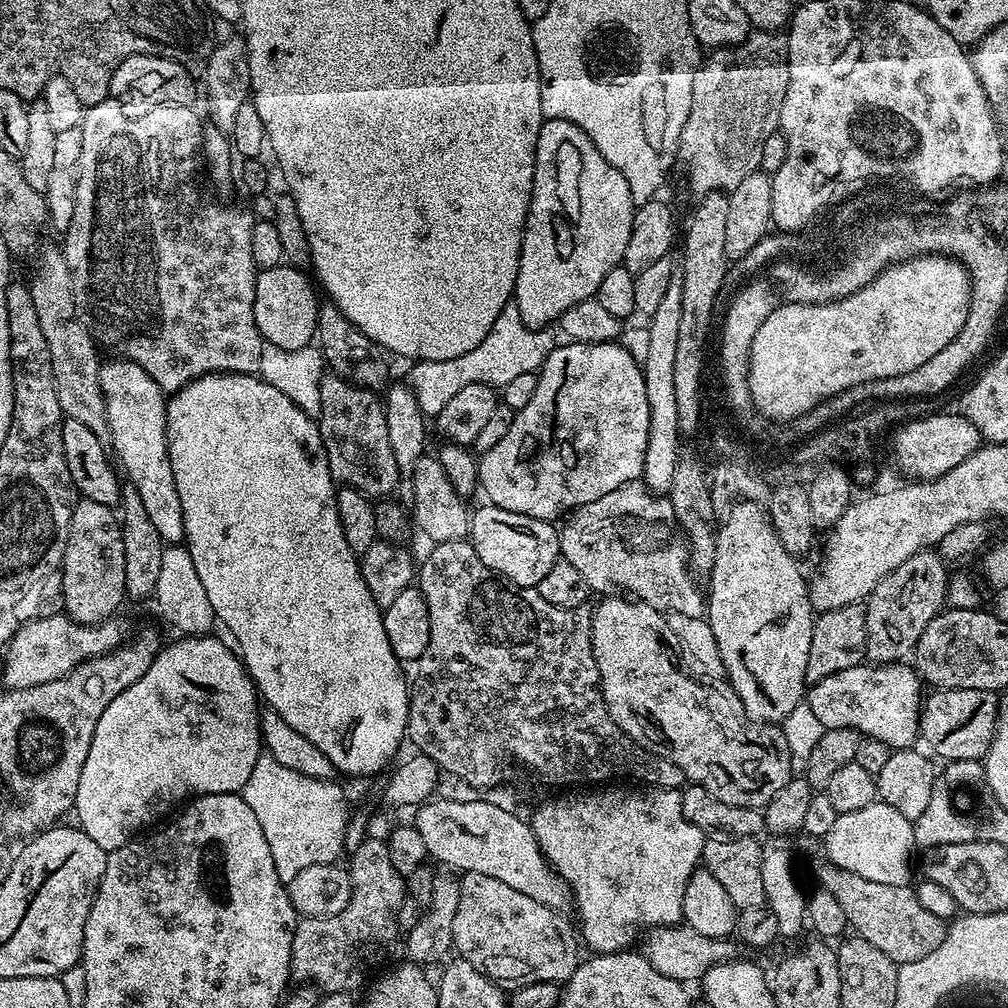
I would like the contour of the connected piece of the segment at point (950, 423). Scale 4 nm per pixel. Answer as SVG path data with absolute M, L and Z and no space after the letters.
M937 411L935 414L924 417L923 420L910 420L902 423L895 429L896 437L892 440L892 452L896 455L896 464L904 472L909 472L909 477L917 481L937 480L942 474L954 470L958 462L970 458L982 446L982 441L974 422L970 422L966 417L957 414L955 411Z

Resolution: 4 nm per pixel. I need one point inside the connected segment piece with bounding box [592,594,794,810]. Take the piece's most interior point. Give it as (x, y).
(648, 693)

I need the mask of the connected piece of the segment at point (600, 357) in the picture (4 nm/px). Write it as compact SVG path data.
M618 342L610 344L573 344L561 343L556 346L541 365L536 377L534 398L526 402L512 417L512 425L506 430L506 438L494 442L490 450L479 457L479 487L488 495L487 499L497 504L502 510L510 510L514 514L526 514L530 518L538 518L549 522L555 521L555 516L563 517L573 510L586 506L586 502L594 502L594 498L602 498L602 494L610 494L610 490L618 490L631 480L641 479L644 475L646 462L646 442L650 434L650 402L646 402L646 382L641 361L636 360Z

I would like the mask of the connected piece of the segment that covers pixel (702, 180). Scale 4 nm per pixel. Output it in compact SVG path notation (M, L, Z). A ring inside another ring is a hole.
M752 30L741 44L717 48L707 53L706 59L694 74L694 94L690 94L690 114L678 145L678 160L688 171L688 184L697 197L707 192L733 192L762 162L762 145L780 126L782 98L786 98L786 82L790 80L788 41L776 30Z

